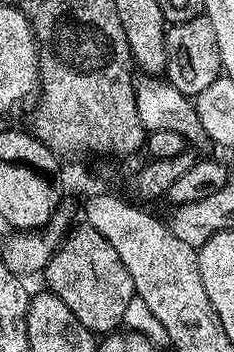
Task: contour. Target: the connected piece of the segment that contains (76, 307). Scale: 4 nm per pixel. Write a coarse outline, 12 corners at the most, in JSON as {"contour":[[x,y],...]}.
{"contour":[[94,227],[71,230],[45,286],[95,333],[123,326],[132,277]]}

